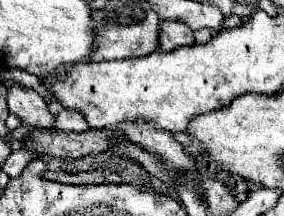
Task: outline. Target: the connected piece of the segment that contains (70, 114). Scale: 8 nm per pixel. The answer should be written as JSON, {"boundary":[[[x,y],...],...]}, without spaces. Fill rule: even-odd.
{"boundary":[[[58,101],[50,103],[50,111],[56,117],[56,129],[60,129],[60,131],[82,133],[82,131],[90,129],[86,117],[80,111],[70,111],[70,109],[62,107],[62,103],[58,103]]]}

